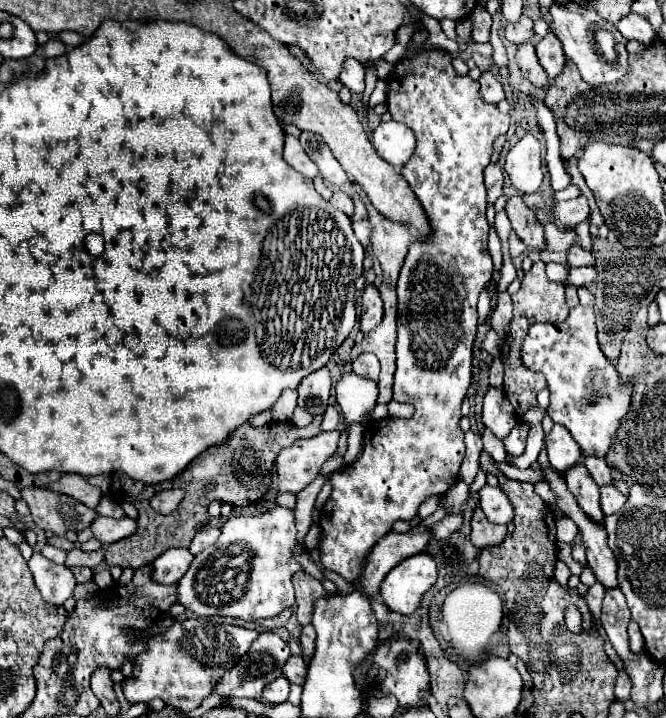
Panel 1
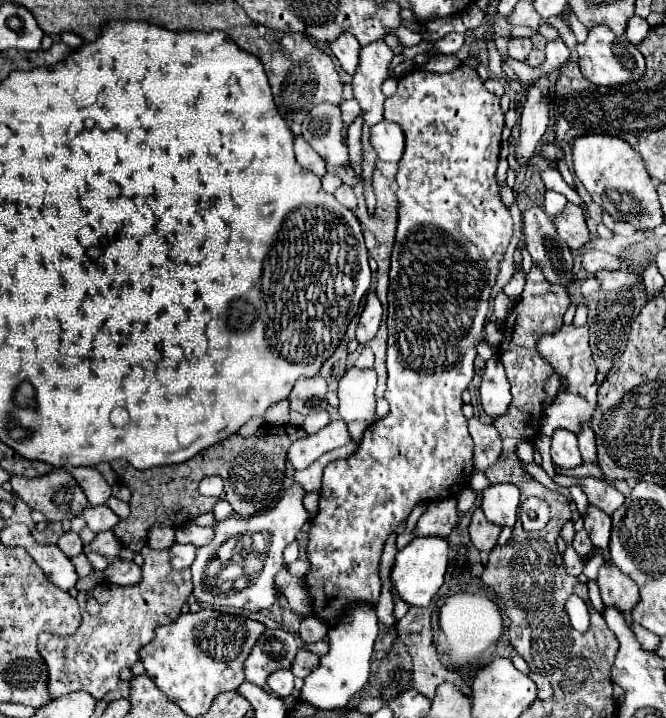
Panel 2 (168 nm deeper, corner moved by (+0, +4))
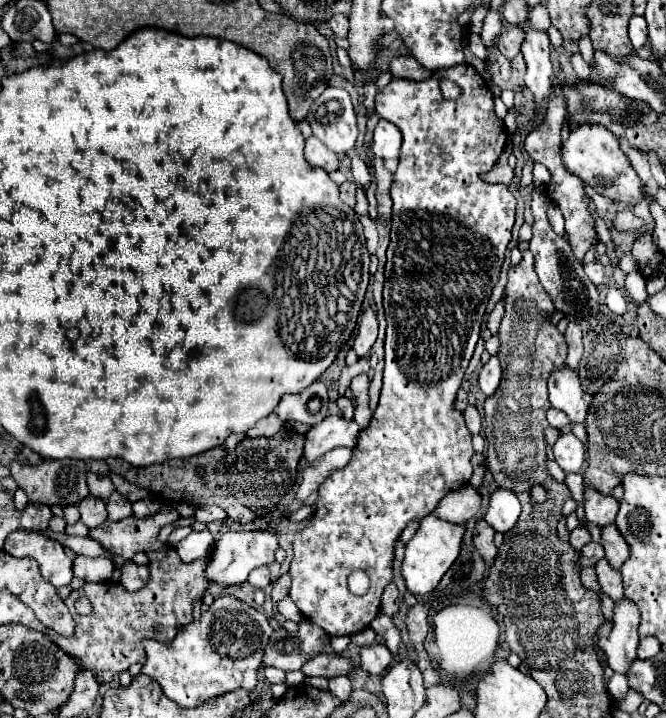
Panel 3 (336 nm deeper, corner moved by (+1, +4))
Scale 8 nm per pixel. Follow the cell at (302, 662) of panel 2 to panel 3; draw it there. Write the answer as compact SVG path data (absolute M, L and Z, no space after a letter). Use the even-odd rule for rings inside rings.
M320 653L316 657L312 657L310 661L304 663L302 673L304 675L322 675L322 677L336 677L336 675L350 675L352 673L352 663L336 653Z

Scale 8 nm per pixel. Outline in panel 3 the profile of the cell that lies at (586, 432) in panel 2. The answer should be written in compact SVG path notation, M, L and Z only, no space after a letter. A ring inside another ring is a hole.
M566 367L554 371L548 381L548 391L554 409L564 411L572 423L584 423L588 405L582 399L582 389L576 371L568 371Z

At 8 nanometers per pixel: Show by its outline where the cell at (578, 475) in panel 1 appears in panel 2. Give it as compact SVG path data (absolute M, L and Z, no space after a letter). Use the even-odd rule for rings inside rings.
M589 507L585 515L585 531L589 533L593 545L597 549L609 549L609 537L611 537L611 517L603 511Z

